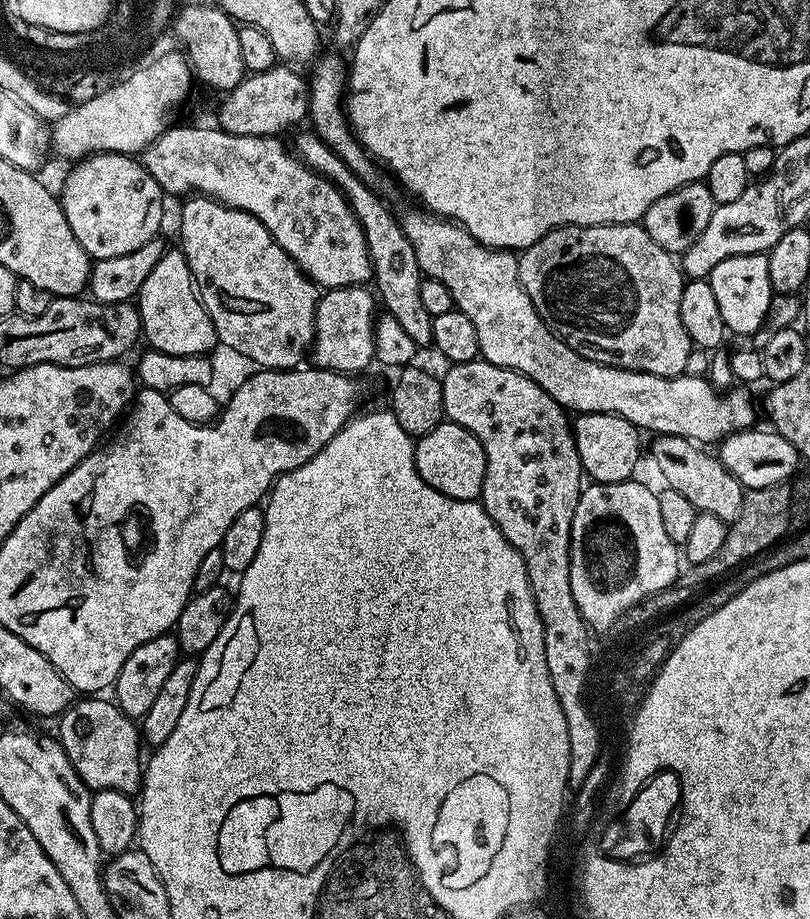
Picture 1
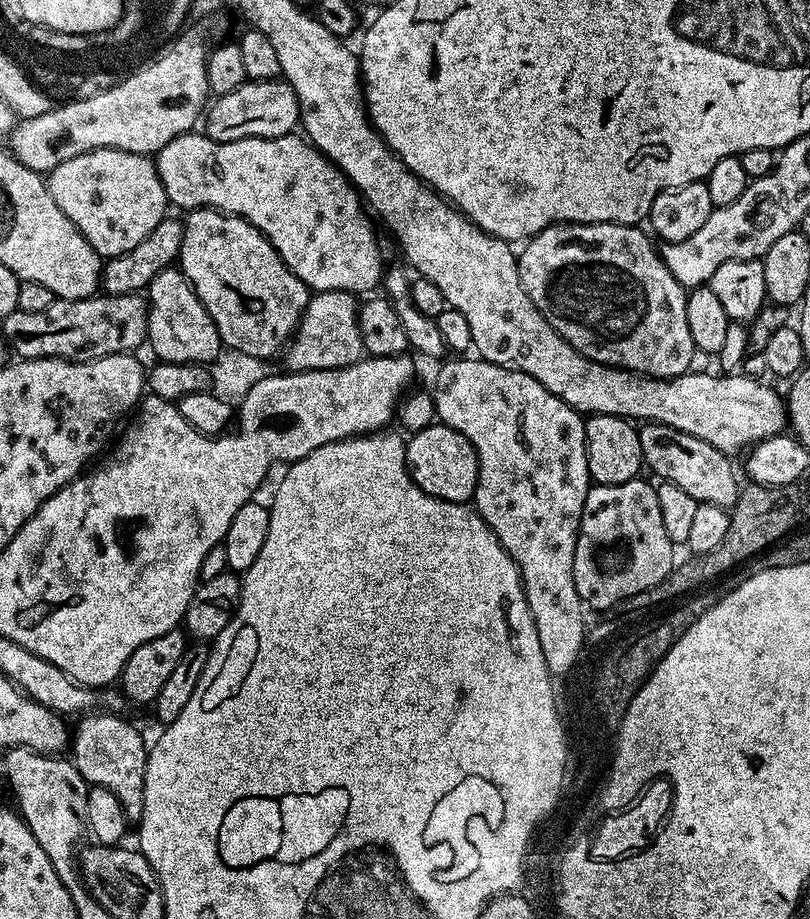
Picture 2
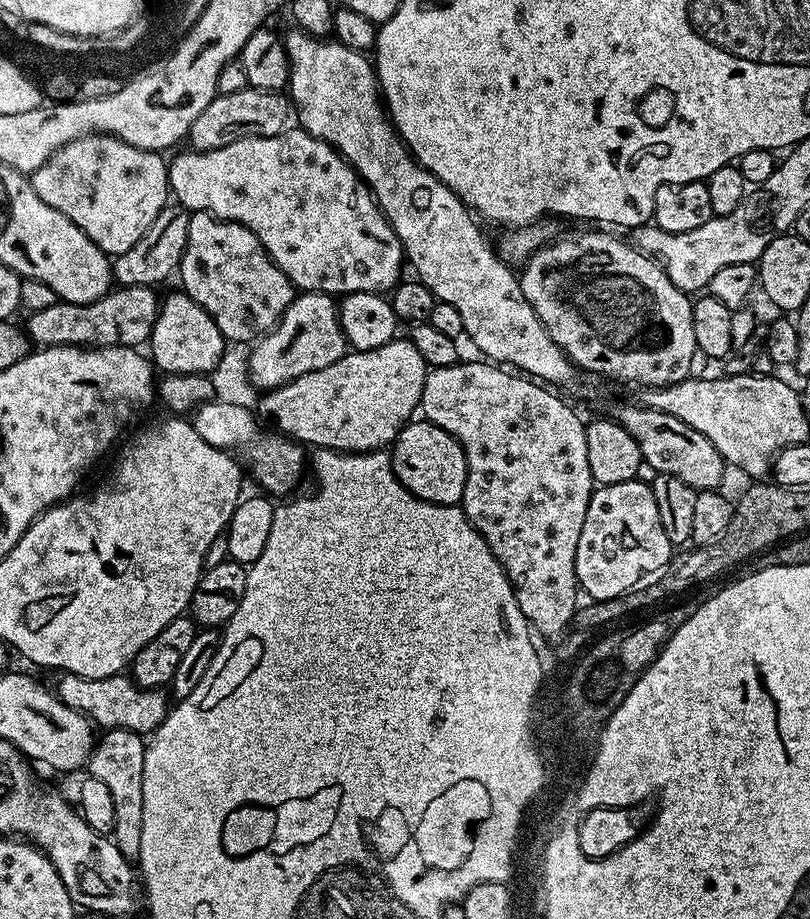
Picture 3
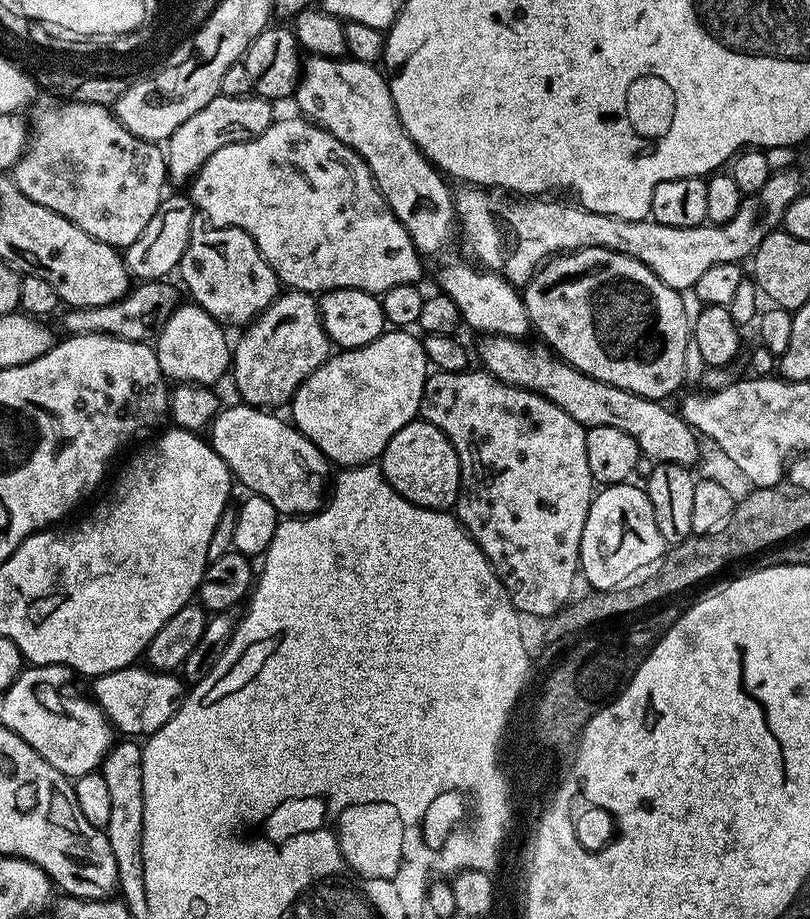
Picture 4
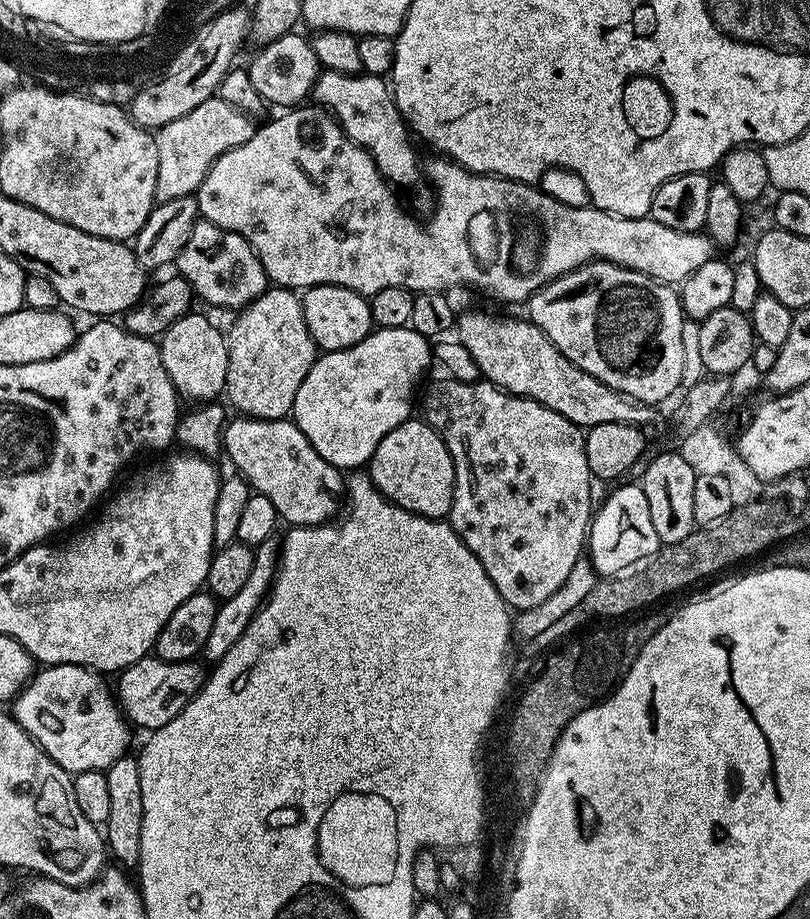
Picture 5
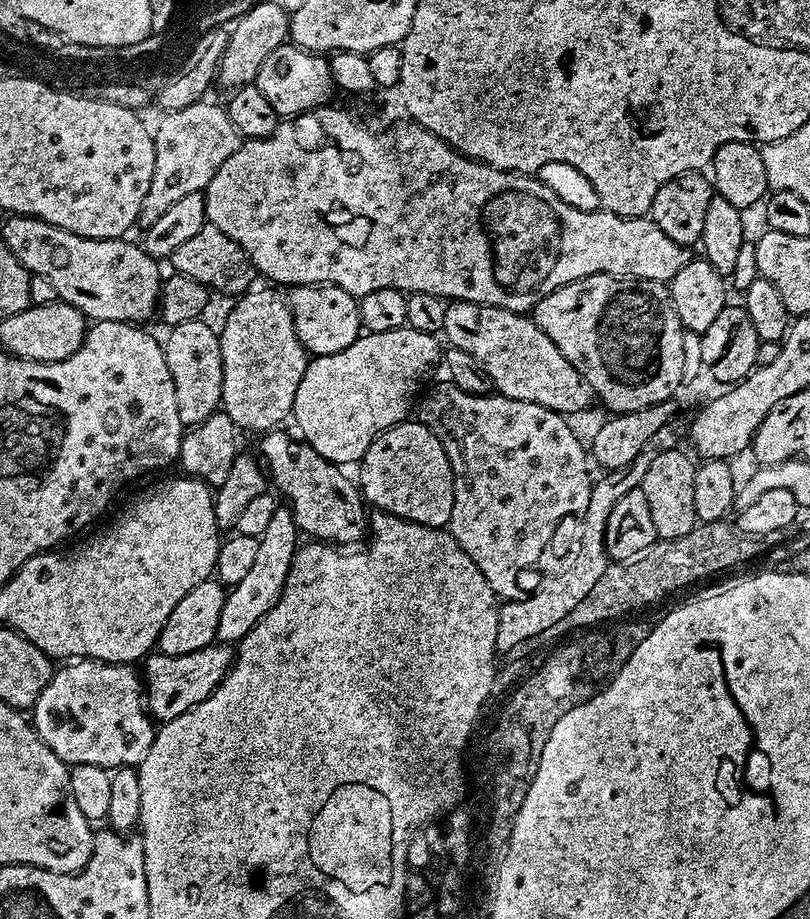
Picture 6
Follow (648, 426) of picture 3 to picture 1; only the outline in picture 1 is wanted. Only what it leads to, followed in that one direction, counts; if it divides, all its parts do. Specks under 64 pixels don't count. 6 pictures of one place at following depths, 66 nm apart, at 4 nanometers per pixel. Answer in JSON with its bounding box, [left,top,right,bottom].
[652,436,746,522]

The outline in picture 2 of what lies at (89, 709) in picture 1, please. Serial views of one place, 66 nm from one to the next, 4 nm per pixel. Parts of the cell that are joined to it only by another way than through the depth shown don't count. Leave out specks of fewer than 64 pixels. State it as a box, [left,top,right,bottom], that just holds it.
[70,710,149,822]

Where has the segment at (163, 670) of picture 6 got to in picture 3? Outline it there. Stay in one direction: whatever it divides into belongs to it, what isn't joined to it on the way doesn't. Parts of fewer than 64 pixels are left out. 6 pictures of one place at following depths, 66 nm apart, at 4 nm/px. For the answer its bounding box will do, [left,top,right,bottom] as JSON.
[54,673,170,734]

